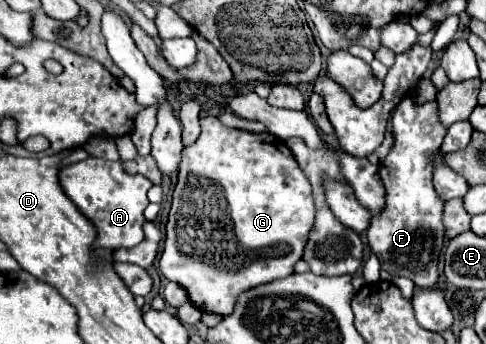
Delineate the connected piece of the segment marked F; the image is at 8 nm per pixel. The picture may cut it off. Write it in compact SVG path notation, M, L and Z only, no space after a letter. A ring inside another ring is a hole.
M404 96L400 104L392 110L390 114L390 124L392 124L392 134L394 134L394 146L380 164L380 178L386 188L386 206L372 218L372 224L366 232L368 244L372 252L378 256L382 270L386 270L392 276L406 276L413 280L418 288L432 288L438 281L438 258L440 250L444 246L444 224L442 224L442 212L444 212L444 202L438 198L434 186L432 186L432 164L428 156L432 156L436 150L440 150L442 140L446 136L446 128L440 126L438 114L436 114L436 102L424 102L416 104L412 96ZM398 264L414 264L414 268L404 268Z

